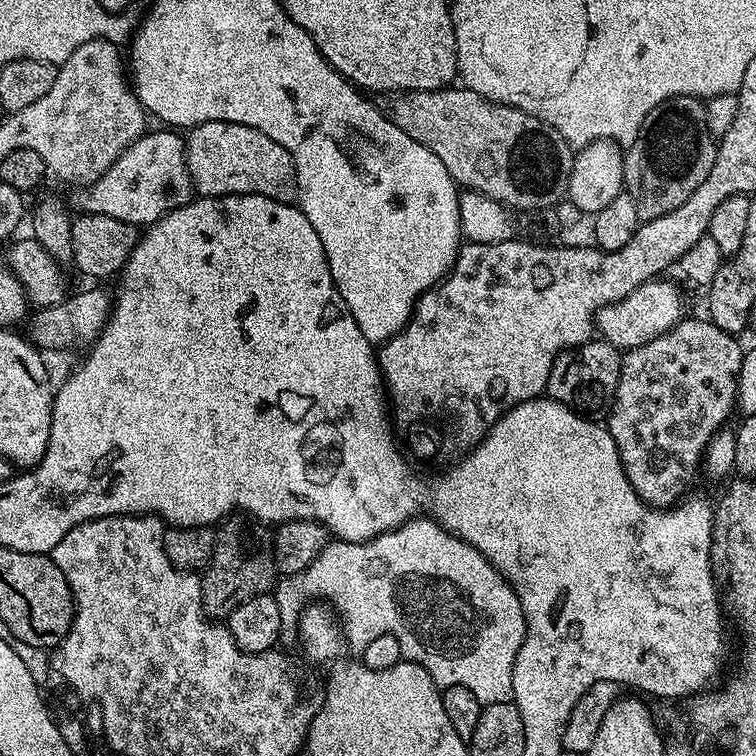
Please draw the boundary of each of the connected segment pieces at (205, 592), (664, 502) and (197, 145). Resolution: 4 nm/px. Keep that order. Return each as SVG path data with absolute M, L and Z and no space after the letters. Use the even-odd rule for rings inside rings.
M233 514L221 521L215 529L216 541L212 557L202 572L202 600L204 613L220 622L227 618L242 602L273 591L278 580L276 561L272 559L273 533L269 525L247 514Z
M680 319L666 334L623 353L616 396L610 402L612 413L606 419L608 432L618 446L618 454L630 486L654 508L670 508L689 495L688 487L702 468L704 453L716 432L729 423L736 407L738 378L745 349L735 335L722 330L711 319Z
M211 120L187 133L184 145L192 187L200 196L265 196L296 204L298 177L290 154L250 126Z

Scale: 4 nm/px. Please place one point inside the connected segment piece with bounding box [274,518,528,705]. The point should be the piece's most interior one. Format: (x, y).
(453, 612)

